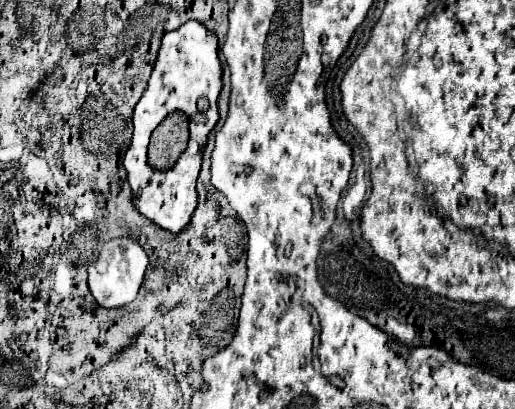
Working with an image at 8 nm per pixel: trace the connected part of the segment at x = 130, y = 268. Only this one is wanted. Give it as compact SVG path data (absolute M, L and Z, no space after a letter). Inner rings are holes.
M130 237L110 239L102 247L98 259L88 265L88 287L90 287L96 303L106 309L116 309L116 307L124 307L124 305L132 303L142 285L146 267L148 267L148 255L140 243L136 243Z

